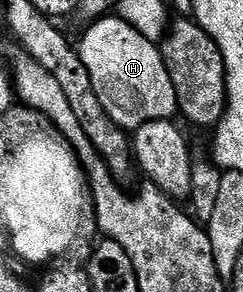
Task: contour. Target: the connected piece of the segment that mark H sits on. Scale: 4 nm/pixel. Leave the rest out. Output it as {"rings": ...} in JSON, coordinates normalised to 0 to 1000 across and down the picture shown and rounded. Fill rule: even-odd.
{"rings":[[[424,55],[333,120],[333,144],[362,144],[362,205],[403,233],[403,260],[436,267],[436,295],[461,322],[453,336],[494,336],[494,370],[510,404],[543,377],[560,404],[560,438],[601,418],[695,408],[728,373],[716,312],[700,305],[700,264],[667,216],[667,175],[638,147],[593,137],[584,123],[502,62]],[[428,212],[428,219],[420,219]],[[704,387],[704,390],[700,390]]]}

